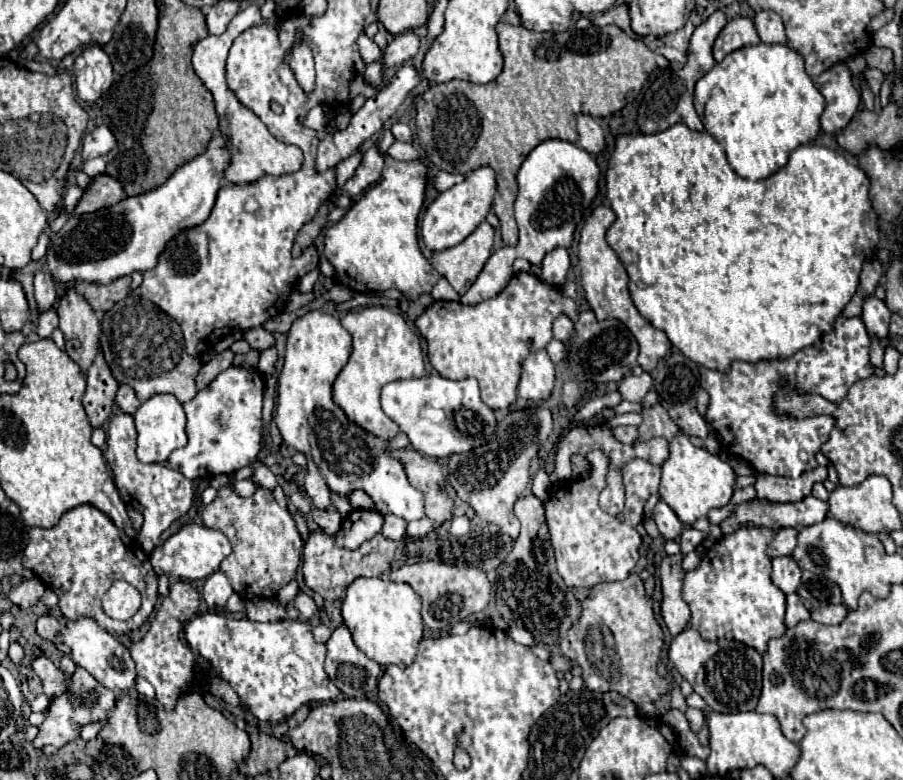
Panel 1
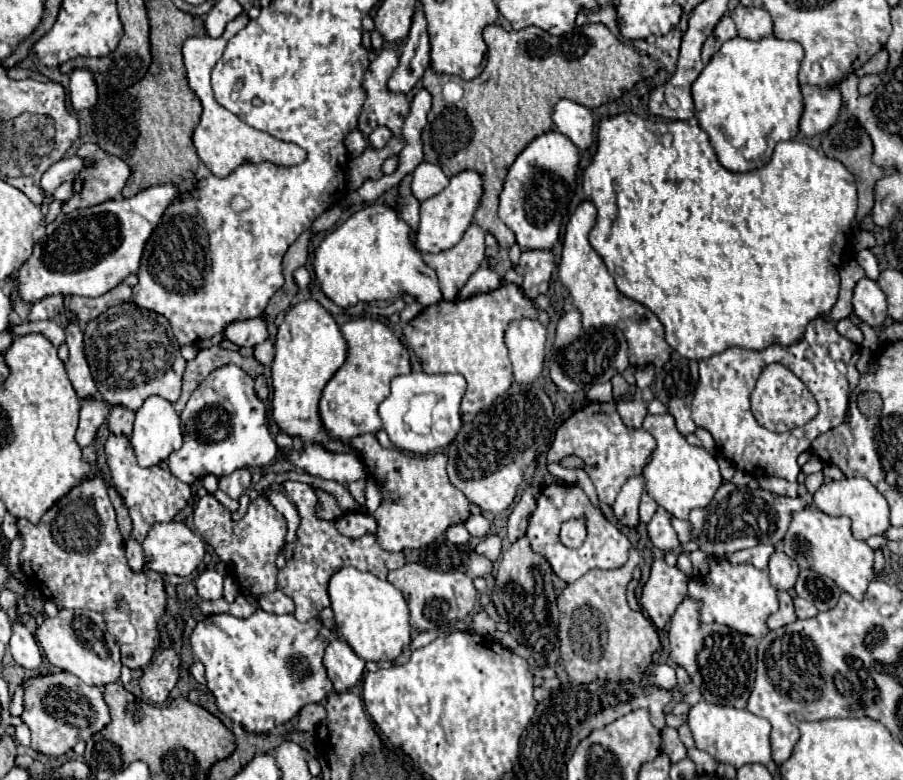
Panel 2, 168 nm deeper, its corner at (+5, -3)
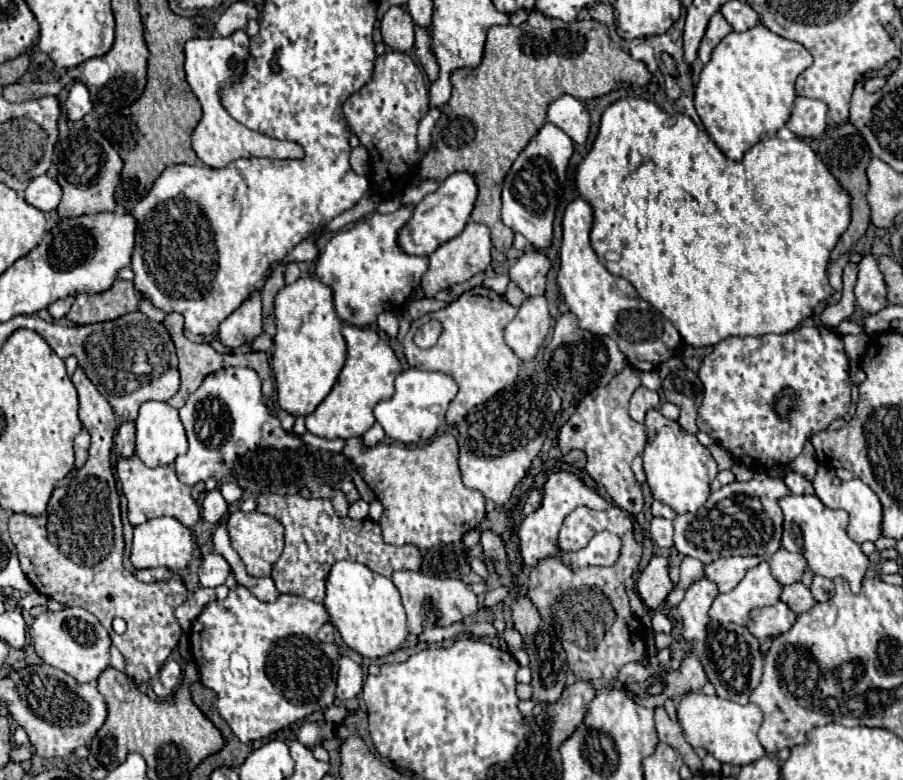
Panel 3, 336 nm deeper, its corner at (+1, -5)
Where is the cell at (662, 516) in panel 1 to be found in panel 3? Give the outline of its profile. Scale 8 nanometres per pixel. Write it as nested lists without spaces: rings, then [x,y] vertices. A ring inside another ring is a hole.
[[[654,517],[652,523],[650,523],[650,535],[652,535],[652,541],[662,547],[662,549],[670,549],[674,543],[672,543],[672,533],[674,533],[674,527],[672,527],[672,521],[668,519],[662,519],[662,517]]]

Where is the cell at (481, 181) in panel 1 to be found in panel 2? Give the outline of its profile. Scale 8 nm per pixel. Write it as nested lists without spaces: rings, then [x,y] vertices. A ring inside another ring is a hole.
[[[462,171],[450,177],[450,183],[444,191],[420,203],[420,223],[416,229],[416,247],[424,253],[438,253],[438,251],[454,247],[462,239],[466,227],[472,223],[474,213],[480,205],[480,197],[482,197],[482,179],[476,171]]]

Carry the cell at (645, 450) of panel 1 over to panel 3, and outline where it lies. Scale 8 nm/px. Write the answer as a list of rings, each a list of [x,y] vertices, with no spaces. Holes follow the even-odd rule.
[[[626,367],[626,371],[618,373],[606,387],[590,391],[576,407],[572,417],[562,425],[558,435],[558,447],[562,455],[572,449],[580,449],[588,457],[586,471],[588,475],[606,489],[610,499],[630,515],[638,515],[642,511],[642,489],[634,479],[632,461],[642,455],[648,437],[646,427],[632,421],[628,415],[628,401],[632,393],[640,387],[640,375],[634,367]]]

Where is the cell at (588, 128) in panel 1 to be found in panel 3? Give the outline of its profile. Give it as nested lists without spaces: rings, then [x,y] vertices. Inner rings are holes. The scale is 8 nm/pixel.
[[[562,95],[550,103],[548,123],[560,127],[578,145],[584,145],[590,135],[590,113],[586,105],[572,95]]]

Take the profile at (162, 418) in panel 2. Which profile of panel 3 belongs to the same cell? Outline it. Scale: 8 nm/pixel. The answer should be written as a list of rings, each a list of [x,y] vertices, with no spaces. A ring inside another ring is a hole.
[[[146,401],[140,407],[136,423],[136,455],[142,459],[146,467],[170,465],[180,453],[186,453],[188,441],[184,433],[184,425],[178,417],[178,411],[164,401]]]

